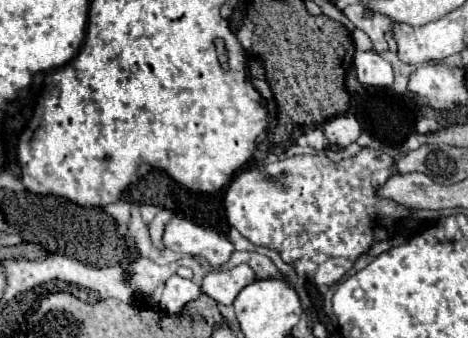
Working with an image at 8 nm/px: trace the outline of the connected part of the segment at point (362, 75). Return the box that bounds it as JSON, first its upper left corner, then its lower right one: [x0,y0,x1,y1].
[353,51,393,87]

